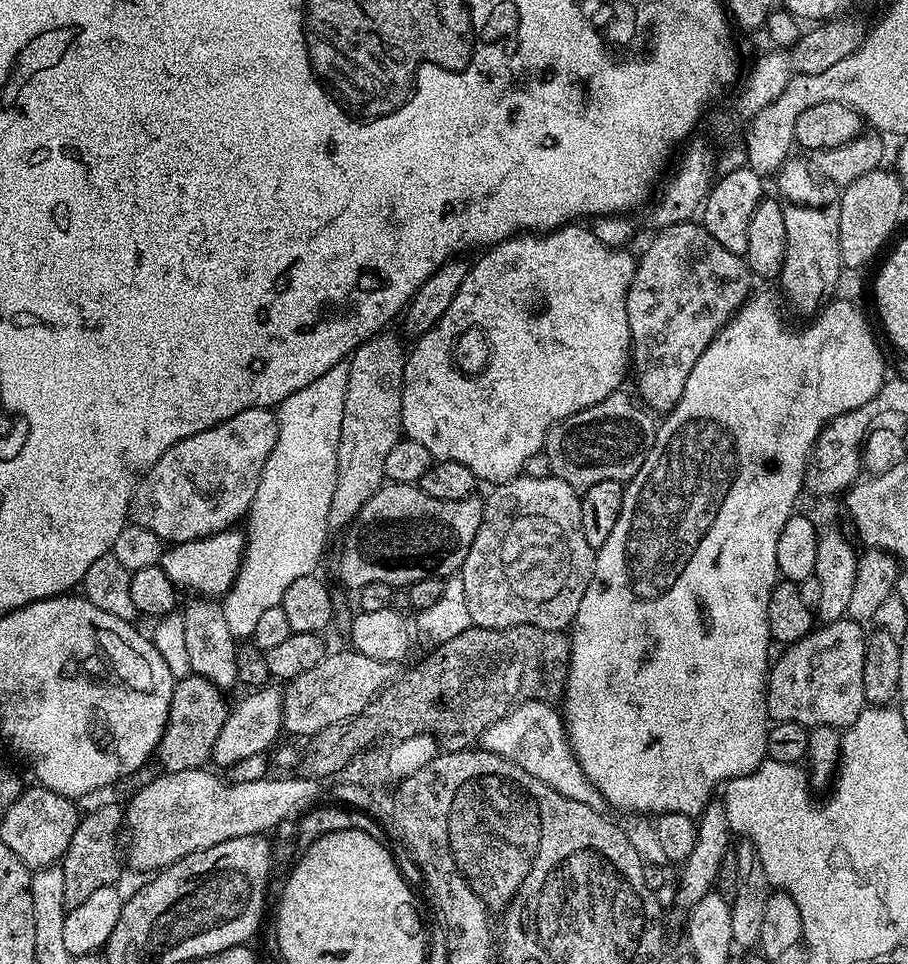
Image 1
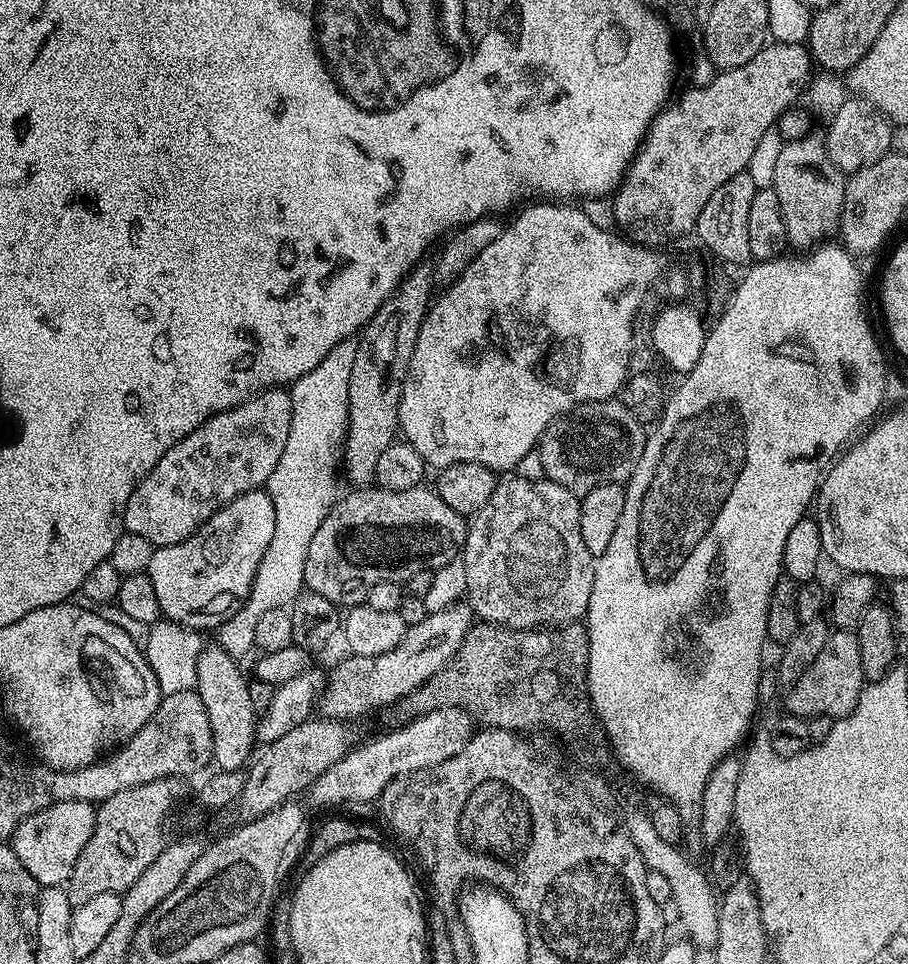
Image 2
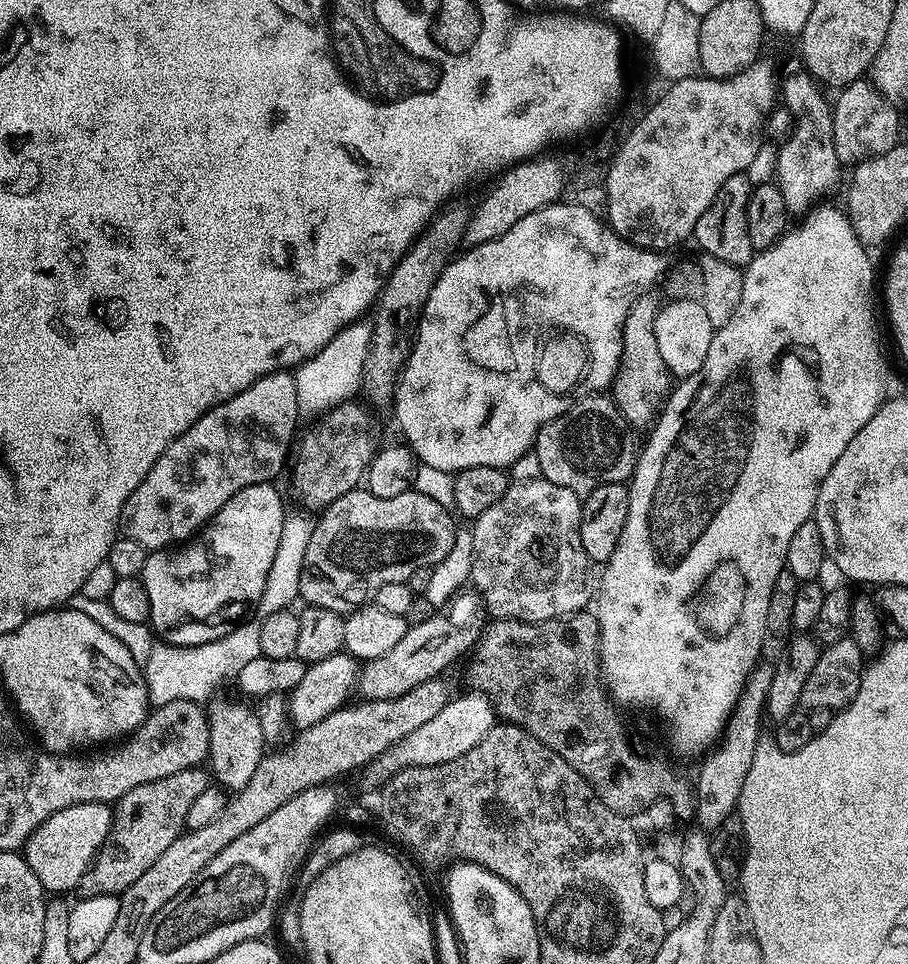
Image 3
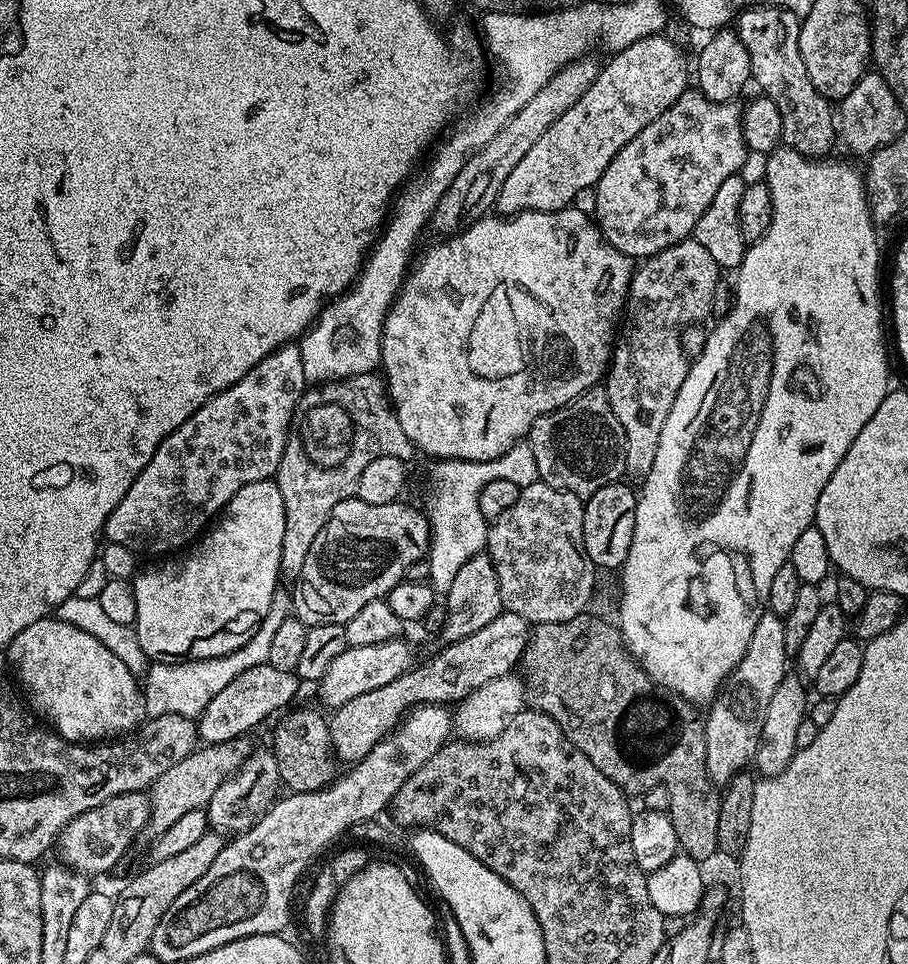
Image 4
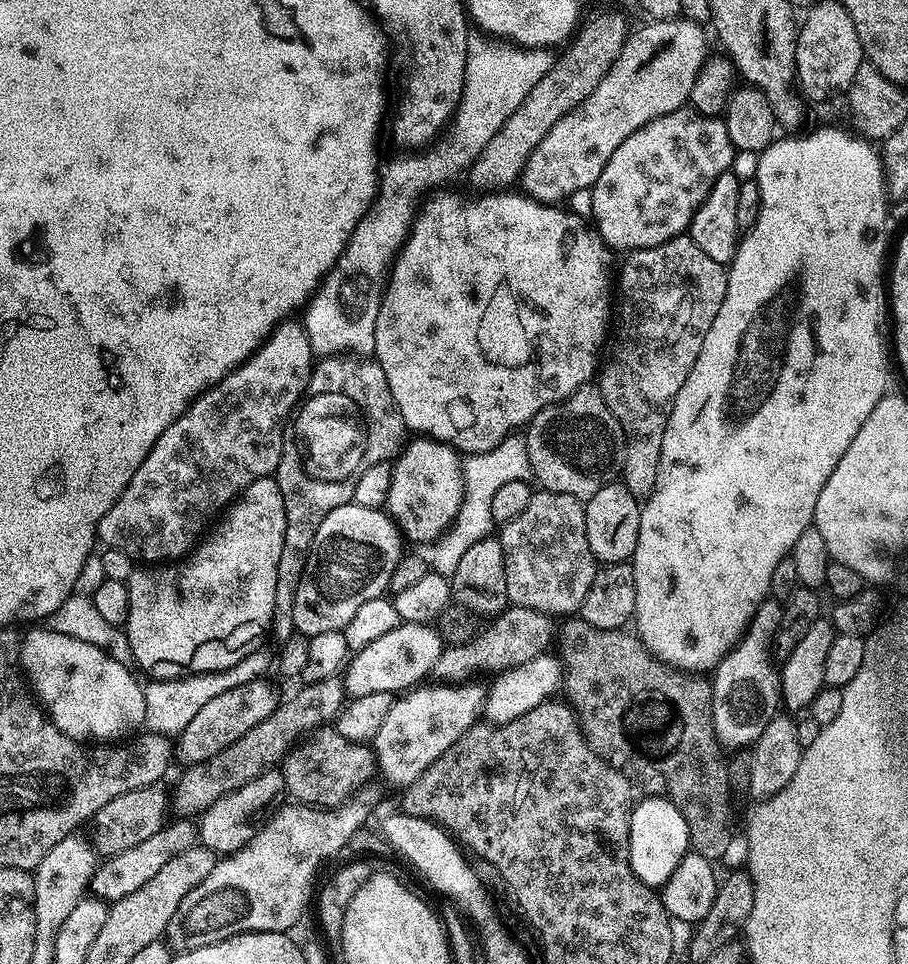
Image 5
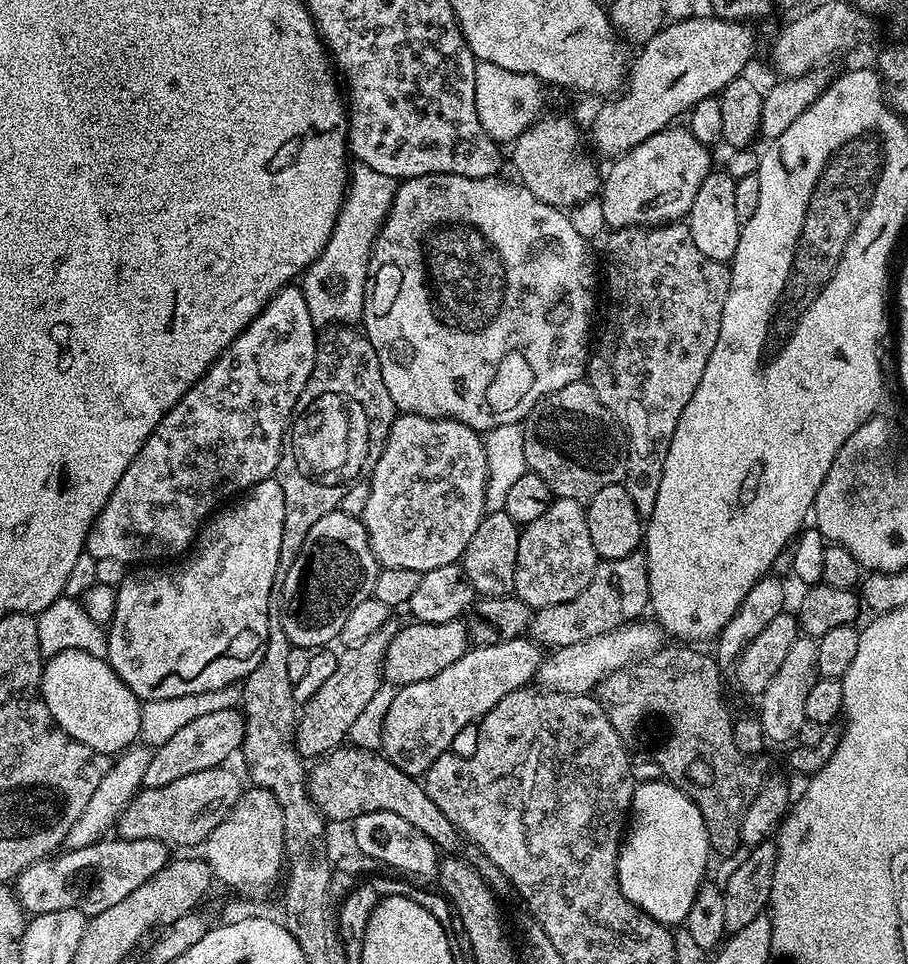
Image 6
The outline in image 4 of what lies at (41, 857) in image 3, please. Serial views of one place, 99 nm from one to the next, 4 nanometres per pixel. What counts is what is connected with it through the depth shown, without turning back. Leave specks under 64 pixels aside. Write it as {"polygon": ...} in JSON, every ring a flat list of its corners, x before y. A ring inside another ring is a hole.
{"polygon":[[147,791,127,792,118,794,74,818,61,830,58,837,58,852,60,848,59,859,68,867,73,868,75,872,83,872,89,878,100,876,103,872,108,872,124,855,128,852,128,847,132,844,132,839,141,831,147,829,148,820,152,817,152,802]]}

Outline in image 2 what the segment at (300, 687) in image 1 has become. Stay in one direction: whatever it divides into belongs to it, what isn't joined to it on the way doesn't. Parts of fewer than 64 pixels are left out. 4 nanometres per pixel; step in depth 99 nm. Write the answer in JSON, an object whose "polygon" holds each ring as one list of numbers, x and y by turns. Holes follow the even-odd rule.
{"polygon":[[467,603,452,604,441,612,421,615,417,624,413,623,404,633,402,642,394,650,377,656,345,655,345,660,326,676,323,692,318,696,318,712,330,720,356,722,359,716,372,712,375,708,399,705,405,696,418,690,438,670,450,662,450,658,464,644,468,629,474,623,474,613]]}

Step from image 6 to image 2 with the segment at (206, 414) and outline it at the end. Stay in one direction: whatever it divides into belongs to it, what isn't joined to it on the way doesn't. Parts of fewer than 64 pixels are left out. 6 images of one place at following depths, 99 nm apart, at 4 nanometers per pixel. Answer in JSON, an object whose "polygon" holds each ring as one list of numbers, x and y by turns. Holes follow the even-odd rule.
{"polygon":[[278,387,268,388,199,424,193,432,186,434,186,438,182,438,182,442,170,446,170,450,158,458,154,470,141,478,139,486,130,494,130,502,126,502,125,529,146,538,146,542,155,547,170,546,190,538,213,514,225,508,234,498,263,489,270,474,274,474,274,466,278,466,278,458,282,458,282,450,286,450,291,417,292,397,283,387]]}

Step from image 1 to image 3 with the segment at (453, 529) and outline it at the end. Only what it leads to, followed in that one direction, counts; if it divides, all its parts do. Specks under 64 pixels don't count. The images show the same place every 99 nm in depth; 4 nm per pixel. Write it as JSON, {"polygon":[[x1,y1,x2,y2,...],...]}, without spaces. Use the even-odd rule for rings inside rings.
{"polygon":[[363,487,342,494,329,507,319,513,313,523,310,543,306,546,306,558,300,579,301,601,313,608,325,608,341,614,353,612,360,605,369,603,382,586,389,582,407,582,410,574,419,567,432,567,450,554,458,526,452,522,445,505,434,502,426,494,415,490,398,494,395,498,378,498]]}

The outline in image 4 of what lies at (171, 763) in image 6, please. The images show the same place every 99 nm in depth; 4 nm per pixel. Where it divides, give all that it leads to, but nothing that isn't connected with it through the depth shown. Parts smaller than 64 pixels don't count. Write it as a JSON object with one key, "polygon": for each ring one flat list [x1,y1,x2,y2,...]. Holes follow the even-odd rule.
{"polygon":[[268,663,250,666,250,670,238,674,230,686,223,688,215,698,210,698,210,706,200,712,199,739,204,744,221,744,239,736,248,736,251,728,258,727,267,716,280,711,283,713,300,687,302,684,295,672,278,670,278,666,270,666]]}

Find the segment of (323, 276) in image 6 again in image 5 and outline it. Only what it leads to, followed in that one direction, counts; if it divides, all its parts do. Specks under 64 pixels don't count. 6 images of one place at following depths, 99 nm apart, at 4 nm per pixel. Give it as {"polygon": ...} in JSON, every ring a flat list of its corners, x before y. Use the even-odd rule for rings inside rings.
{"polygon":[[408,154,405,156,408,156,405,160,392,160,389,164,381,163,379,165,376,196,372,199,372,205,368,207,366,214,358,222,358,226,354,226,344,247,344,253,340,255,335,266,324,275,324,279,320,281,320,287,312,293,303,309,302,323,310,338,312,351,317,357,323,358,353,352,358,354,375,353,374,322,378,322,380,293,384,291,390,265,408,237,408,229,418,211,422,197,437,186,447,185,444,183,456,176,456,172,452,168,420,168,420,160,416,157,419,155]]}

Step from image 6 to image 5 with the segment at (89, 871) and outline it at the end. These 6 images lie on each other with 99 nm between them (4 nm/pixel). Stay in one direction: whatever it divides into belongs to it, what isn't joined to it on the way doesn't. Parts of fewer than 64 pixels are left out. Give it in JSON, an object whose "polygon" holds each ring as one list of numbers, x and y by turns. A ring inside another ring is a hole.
{"polygon":[[184,820,181,824,165,823,158,834,150,834,146,842,138,842,138,846,130,846,130,850,122,850,118,854,101,859,96,865,96,870,92,875,90,883,90,892,93,897,99,898,105,902,115,902,126,898,126,894,134,894,138,886,146,886,170,858,182,854,182,850,190,850,197,847,198,828,195,823]]}

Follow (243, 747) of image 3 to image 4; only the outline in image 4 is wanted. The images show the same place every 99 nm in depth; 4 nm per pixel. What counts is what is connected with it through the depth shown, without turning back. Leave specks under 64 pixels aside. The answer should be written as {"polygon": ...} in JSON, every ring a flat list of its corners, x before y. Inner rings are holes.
{"polygon":[[253,750,243,766,235,776,222,782,218,790,214,790,214,798,210,798,207,806,208,827,213,832,221,834,239,834,249,832,262,813,271,808,277,799,280,775,278,774,278,762,271,750]]}

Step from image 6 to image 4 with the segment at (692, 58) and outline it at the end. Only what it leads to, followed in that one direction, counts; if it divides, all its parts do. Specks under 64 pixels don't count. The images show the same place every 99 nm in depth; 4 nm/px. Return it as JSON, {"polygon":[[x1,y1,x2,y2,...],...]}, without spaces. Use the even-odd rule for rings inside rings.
{"polygon":[[659,34,644,37,609,55,608,61,603,61,590,90,586,90,586,94,582,94,582,98,578,98,578,102,574,102,574,106,570,106,570,110,566,110,566,114,562,114,562,118,558,118,558,122,554,122,550,130,546,130,546,134,538,138,538,142,534,142,534,147,507,176,502,191,496,199,495,211,499,215,516,216,519,212,557,212,569,207,575,201,572,199,579,192,584,192,587,188,588,191,595,189,606,166,610,166,614,154,618,154,618,150,622,150,622,146,626,146,626,142,630,142,630,138,634,138,638,130,646,130,646,126,650,126,650,122,654,122,658,114,666,114,666,110,670,110,670,106,678,102,680,95,689,91,690,60,684,57,683,50,674,41,667,40,665,36]]}

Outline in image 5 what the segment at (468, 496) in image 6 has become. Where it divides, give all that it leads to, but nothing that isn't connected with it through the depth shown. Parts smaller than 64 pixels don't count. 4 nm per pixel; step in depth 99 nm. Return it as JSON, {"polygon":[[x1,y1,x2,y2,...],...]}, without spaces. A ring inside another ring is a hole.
{"polygon":[[421,434,412,439,401,447,392,464,386,511,407,539,428,546,440,540,456,521,464,502,464,466,461,453,452,445]]}

